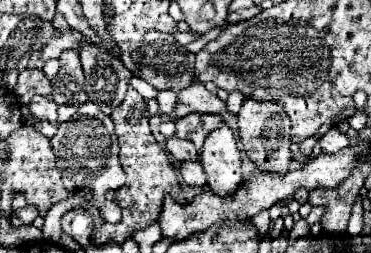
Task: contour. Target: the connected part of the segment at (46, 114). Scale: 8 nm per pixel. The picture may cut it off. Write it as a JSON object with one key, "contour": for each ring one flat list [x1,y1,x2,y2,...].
{"contour":[[33,96,31,102,27,104,27,108,31,110,33,116,45,118,51,124,57,124,57,104,53,100,47,100,43,96]]}

